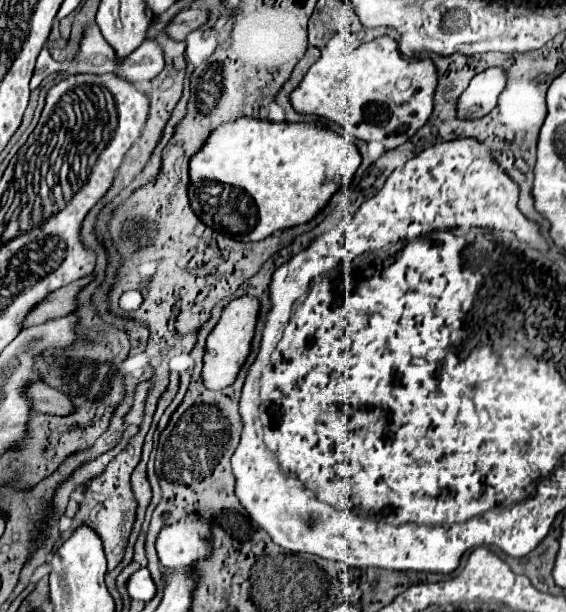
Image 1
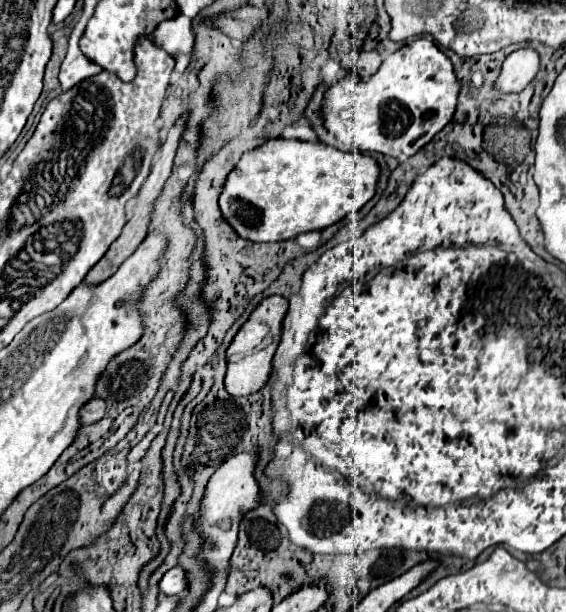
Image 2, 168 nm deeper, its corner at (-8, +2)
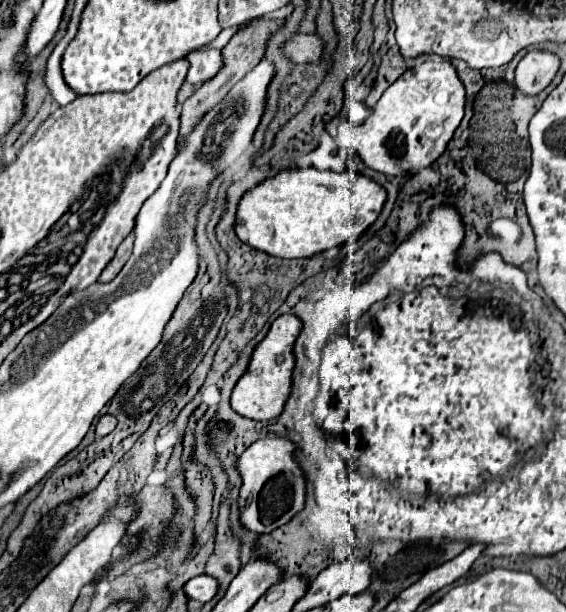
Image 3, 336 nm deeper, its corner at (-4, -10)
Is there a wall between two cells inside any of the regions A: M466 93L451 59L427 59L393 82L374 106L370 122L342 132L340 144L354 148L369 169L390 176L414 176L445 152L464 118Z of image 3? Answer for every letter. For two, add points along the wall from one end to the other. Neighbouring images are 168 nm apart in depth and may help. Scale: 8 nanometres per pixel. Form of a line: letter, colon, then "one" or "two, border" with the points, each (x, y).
A: one

